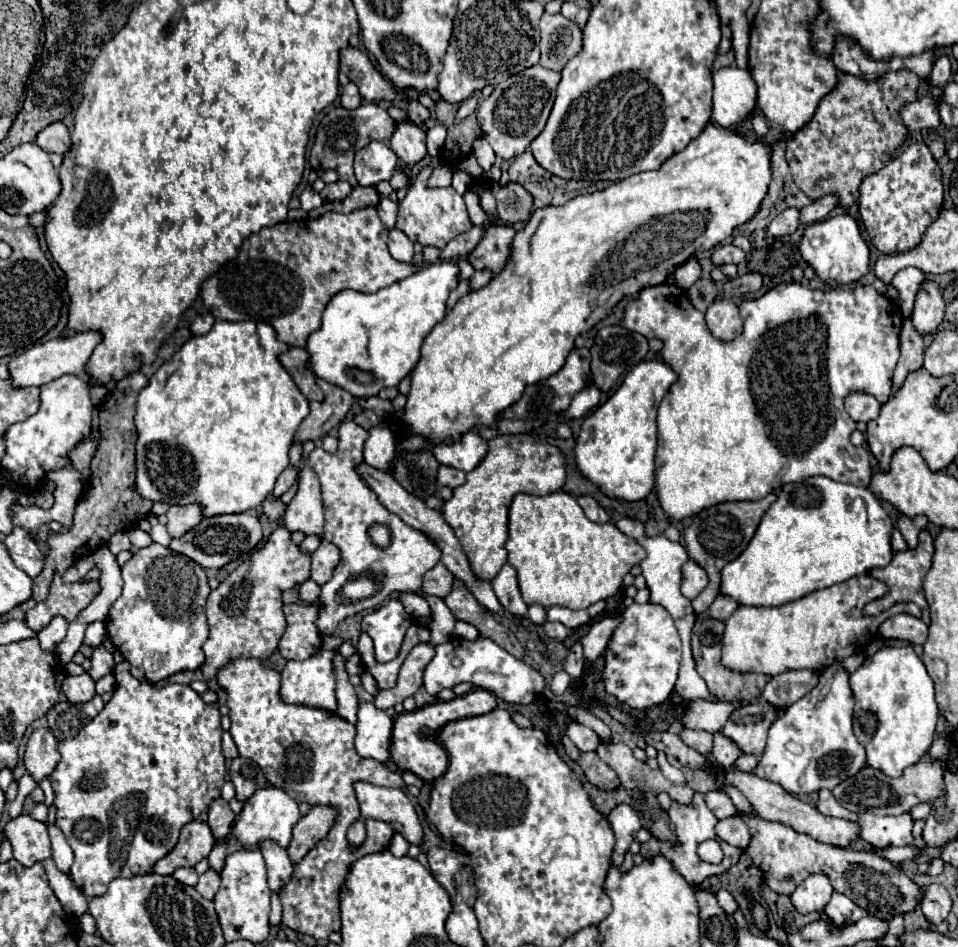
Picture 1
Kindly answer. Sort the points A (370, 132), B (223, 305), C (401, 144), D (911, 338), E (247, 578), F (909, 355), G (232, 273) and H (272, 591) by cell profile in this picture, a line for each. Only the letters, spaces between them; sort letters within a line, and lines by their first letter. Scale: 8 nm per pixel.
A
B G
C
D F
E H

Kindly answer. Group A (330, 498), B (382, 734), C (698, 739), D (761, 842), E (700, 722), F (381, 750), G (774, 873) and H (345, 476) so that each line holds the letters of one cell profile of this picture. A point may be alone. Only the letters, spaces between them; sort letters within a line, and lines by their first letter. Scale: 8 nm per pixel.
A H
B F
C
D G
E

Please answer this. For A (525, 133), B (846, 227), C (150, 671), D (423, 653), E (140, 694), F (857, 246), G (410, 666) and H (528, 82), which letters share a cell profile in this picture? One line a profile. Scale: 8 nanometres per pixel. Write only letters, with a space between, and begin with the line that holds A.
A H
B F
C
D G
E

